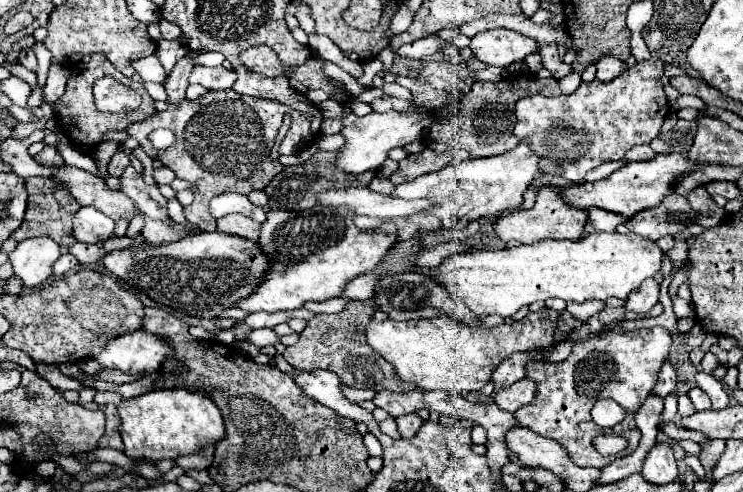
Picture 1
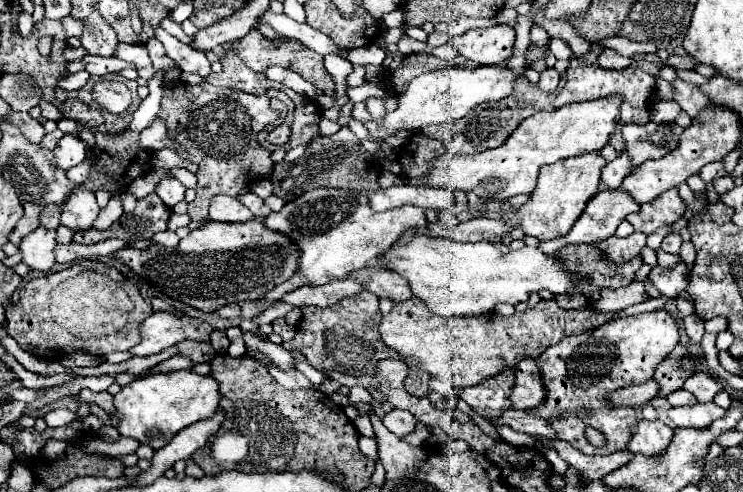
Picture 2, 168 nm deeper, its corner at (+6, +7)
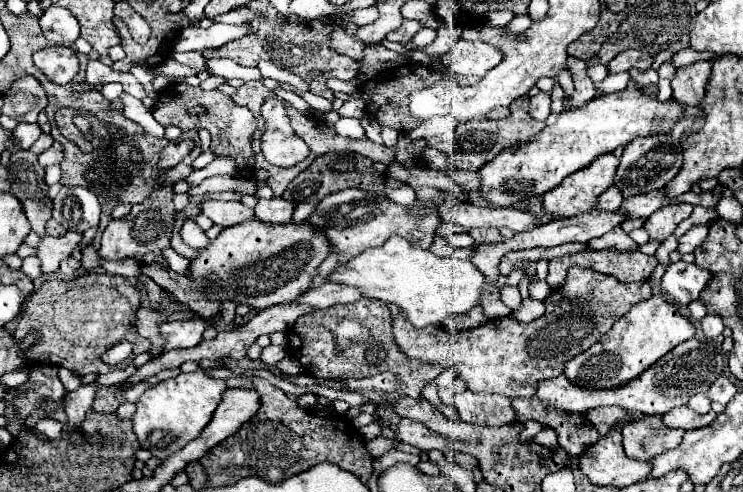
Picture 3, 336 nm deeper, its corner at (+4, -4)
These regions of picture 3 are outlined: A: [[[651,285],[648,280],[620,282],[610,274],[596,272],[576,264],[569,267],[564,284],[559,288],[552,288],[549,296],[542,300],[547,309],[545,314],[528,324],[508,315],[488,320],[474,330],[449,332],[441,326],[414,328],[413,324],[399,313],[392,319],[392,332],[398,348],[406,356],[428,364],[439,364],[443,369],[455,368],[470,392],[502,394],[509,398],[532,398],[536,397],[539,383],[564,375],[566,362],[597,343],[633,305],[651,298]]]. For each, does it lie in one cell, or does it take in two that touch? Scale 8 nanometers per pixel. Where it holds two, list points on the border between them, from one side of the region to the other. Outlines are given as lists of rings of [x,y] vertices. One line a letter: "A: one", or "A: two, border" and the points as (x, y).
A: one

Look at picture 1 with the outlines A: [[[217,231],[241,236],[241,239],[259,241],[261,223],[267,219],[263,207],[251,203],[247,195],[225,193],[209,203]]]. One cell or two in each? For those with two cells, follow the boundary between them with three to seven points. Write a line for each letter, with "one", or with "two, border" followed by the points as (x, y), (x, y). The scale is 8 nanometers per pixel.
A: two, border (216, 219), (228, 213), (237, 212), (247, 215), (260, 223)

